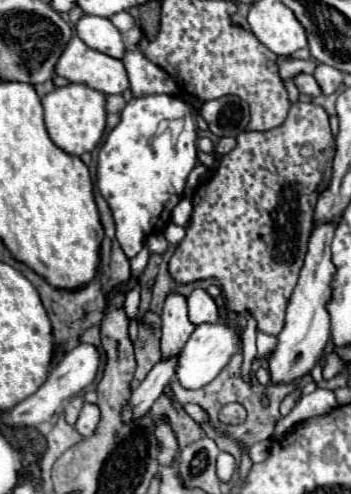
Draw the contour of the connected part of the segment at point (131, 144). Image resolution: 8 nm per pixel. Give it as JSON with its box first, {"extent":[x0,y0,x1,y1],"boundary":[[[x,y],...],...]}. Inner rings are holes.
{"extent":[97,95,197,259],"boundary":[[[149,95],[131,99],[121,111],[119,125],[107,135],[97,161],[97,185],[105,201],[109,203],[115,227],[117,241],[121,243],[123,253],[133,259],[141,249],[147,235],[153,231],[163,231],[171,221],[171,211],[179,203],[187,177],[197,165],[197,129],[193,115],[183,99],[171,95]],[[183,119],[185,129],[177,141],[177,149],[171,149],[167,133],[159,137],[159,149],[155,153],[147,147],[147,139],[153,137],[161,121]]]}

